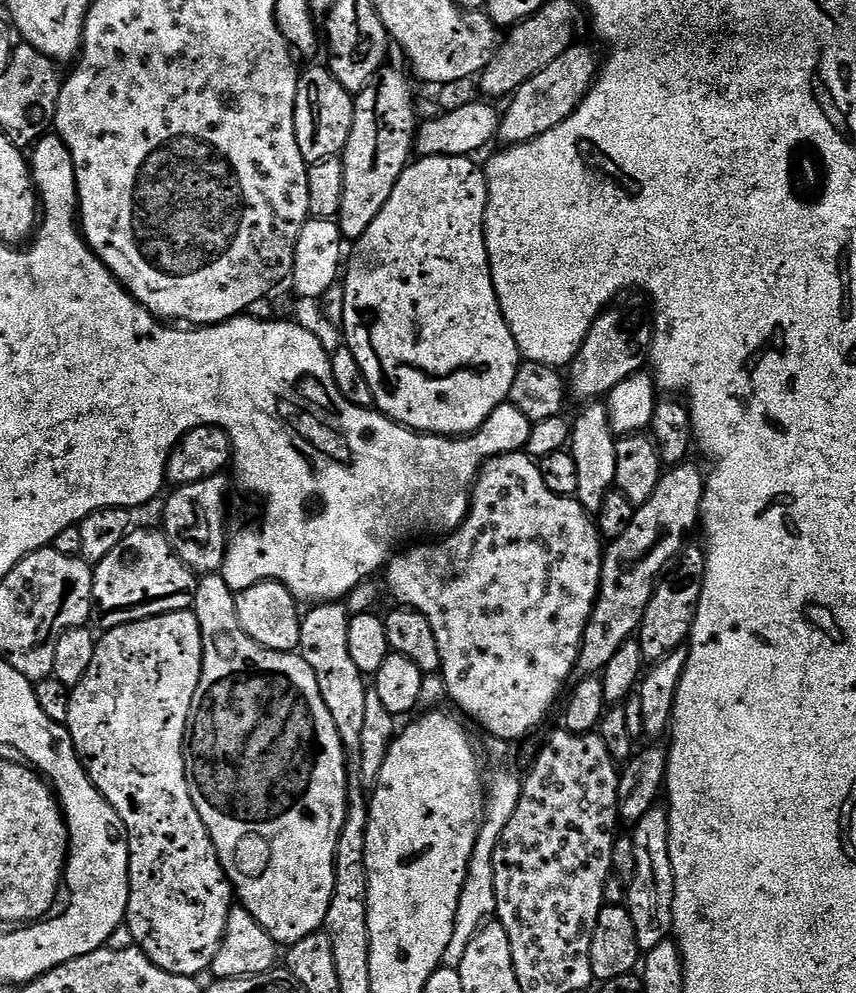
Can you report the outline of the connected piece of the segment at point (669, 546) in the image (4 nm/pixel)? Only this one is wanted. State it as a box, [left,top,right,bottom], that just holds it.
[578,463,706,673]

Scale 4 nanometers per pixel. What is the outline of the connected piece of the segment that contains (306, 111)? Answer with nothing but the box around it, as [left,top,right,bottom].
[294,67,356,165]

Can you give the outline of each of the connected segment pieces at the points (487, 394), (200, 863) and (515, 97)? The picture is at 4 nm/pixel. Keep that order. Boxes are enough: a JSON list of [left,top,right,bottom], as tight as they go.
[[342,156,522,437],[67,611,234,977],[499,46,598,145]]

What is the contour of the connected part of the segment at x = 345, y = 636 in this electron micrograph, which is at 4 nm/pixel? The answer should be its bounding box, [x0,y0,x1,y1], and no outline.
[298,602,369,753]

